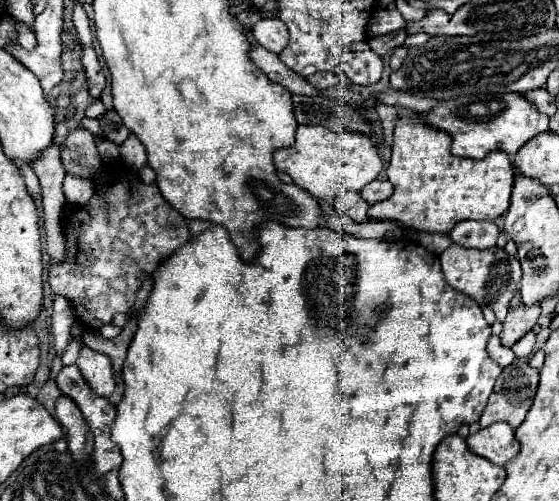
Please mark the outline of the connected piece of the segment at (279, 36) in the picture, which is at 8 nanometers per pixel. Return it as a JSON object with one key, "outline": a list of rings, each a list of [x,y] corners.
{"outline":[[[268,17],[258,21],[252,27],[252,37],[266,49],[272,53],[280,53],[286,45],[288,45],[288,29],[284,27],[284,23],[276,17]]]}

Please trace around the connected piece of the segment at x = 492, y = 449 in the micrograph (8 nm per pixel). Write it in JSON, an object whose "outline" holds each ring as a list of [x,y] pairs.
{"outline":[[[492,423],[474,435],[466,437],[466,445],[472,453],[504,467],[520,451],[520,443],[514,437],[514,429],[508,423]]]}

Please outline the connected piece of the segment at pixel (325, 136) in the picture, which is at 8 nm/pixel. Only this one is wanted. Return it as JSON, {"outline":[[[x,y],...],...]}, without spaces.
{"outline":[[[300,125],[294,147],[280,149],[274,155],[278,171],[288,173],[294,183],[316,199],[332,201],[346,191],[360,191],[382,171],[382,161],[370,137],[358,133],[336,133],[320,125]]]}

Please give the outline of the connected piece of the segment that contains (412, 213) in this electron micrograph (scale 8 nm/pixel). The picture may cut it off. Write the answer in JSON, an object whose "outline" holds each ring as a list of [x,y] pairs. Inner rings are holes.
{"outline":[[[408,109],[400,113],[394,131],[392,161],[386,171],[394,193],[390,199],[372,205],[368,215],[378,221],[398,221],[424,233],[450,233],[456,223],[468,219],[494,221],[506,213],[514,185],[514,167],[508,155],[492,151],[482,161],[454,157],[448,135],[434,127],[424,127]]]}

